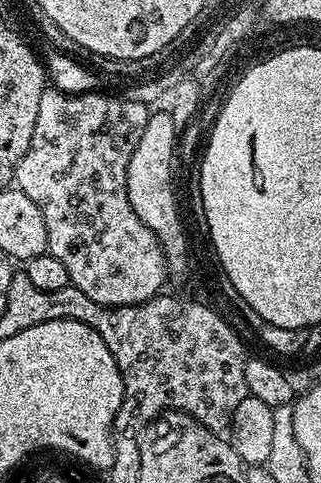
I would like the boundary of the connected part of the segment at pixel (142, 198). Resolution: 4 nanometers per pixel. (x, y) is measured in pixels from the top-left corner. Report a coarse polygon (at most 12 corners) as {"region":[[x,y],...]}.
{"region":[[150,115],[127,166],[131,210],[174,268],[188,244],[173,193],[172,124]]}

